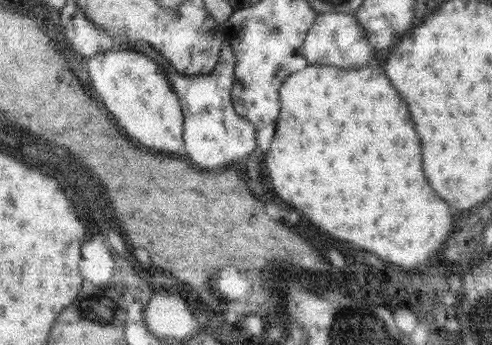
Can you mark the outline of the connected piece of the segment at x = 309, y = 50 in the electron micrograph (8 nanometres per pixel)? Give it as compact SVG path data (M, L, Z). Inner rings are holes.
M318 13L302 45L304 59L310 65L355 69L370 65L377 51L368 44L363 29L351 13Z

